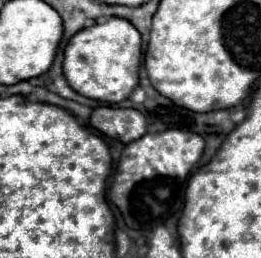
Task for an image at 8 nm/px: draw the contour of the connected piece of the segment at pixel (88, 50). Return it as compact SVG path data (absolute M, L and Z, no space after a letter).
M109 18L107 22L97 22L95 26L77 32L69 40L65 48L63 74L69 86L81 96L107 104L119 104L127 100L139 84L139 64L141 34L125 18Z

